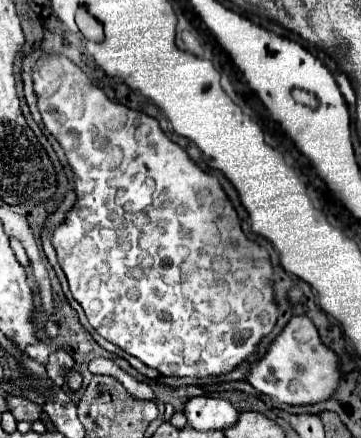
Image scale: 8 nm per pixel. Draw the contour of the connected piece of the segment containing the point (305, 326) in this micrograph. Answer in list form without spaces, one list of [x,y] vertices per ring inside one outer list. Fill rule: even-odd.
[[[295,315],[271,343],[267,353],[249,369],[247,383],[259,393],[287,405],[311,405],[329,399],[339,385],[337,355],[319,339],[307,315]]]

